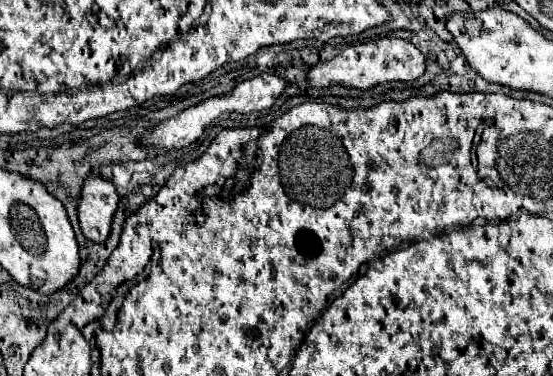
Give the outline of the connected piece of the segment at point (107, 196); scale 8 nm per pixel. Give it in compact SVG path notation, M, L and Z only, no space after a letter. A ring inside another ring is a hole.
M89 176L85 180L79 202L79 224L89 240L105 242L109 238L117 204L119 196L109 180L101 176Z

